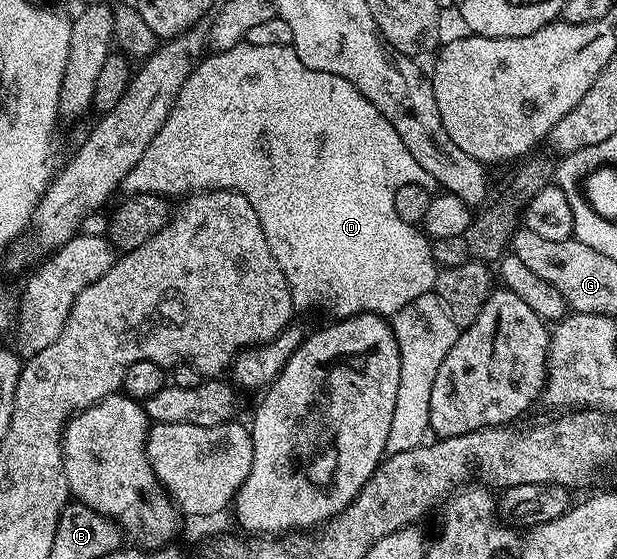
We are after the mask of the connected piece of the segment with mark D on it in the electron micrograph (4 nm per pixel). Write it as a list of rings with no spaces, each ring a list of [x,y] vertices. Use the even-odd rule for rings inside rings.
[[[246,41],[238,43],[233,49],[221,52],[223,68],[200,66],[185,81],[175,108],[171,110],[169,129],[161,130],[157,137],[145,149],[141,161],[133,165],[133,169],[125,176],[122,190],[132,195],[162,195],[186,197],[201,191],[238,191],[253,205],[253,213],[257,213],[257,221],[261,221],[261,229],[265,229],[265,237],[269,241],[269,249],[273,257],[277,257],[277,265],[281,265],[281,273],[285,273],[285,281],[291,290],[291,302],[299,307],[327,307],[331,317],[347,319],[351,315],[373,313],[384,317],[394,317],[409,301],[417,301],[417,297],[432,294],[440,268],[437,266],[431,243],[422,230],[412,224],[401,221],[397,217],[395,198],[401,185],[421,183],[426,191],[434,192],[437,184],[430,173],[425,173],[417,161],[413,161],[413,153],[405,149],[405,141],[401,141],[397,129],[378,109],[365,98],[360,91],[345,77],[333,77],[333,73],[321,73],[301,65],[301,57],[297,57],[294,47],[281,45],[253,45]]]

